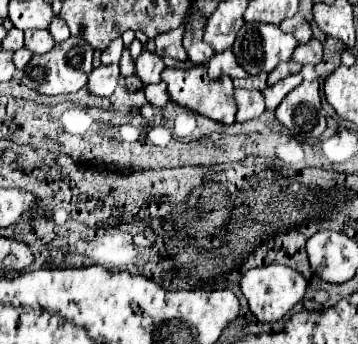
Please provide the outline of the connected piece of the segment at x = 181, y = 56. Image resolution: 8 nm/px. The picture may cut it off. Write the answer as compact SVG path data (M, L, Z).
M184 28L172 30L168 34L160 34L154 38L156 42L156 54L158 56L170 56L174 60L188 60L184 48L182 48L182 36L184 36Z

